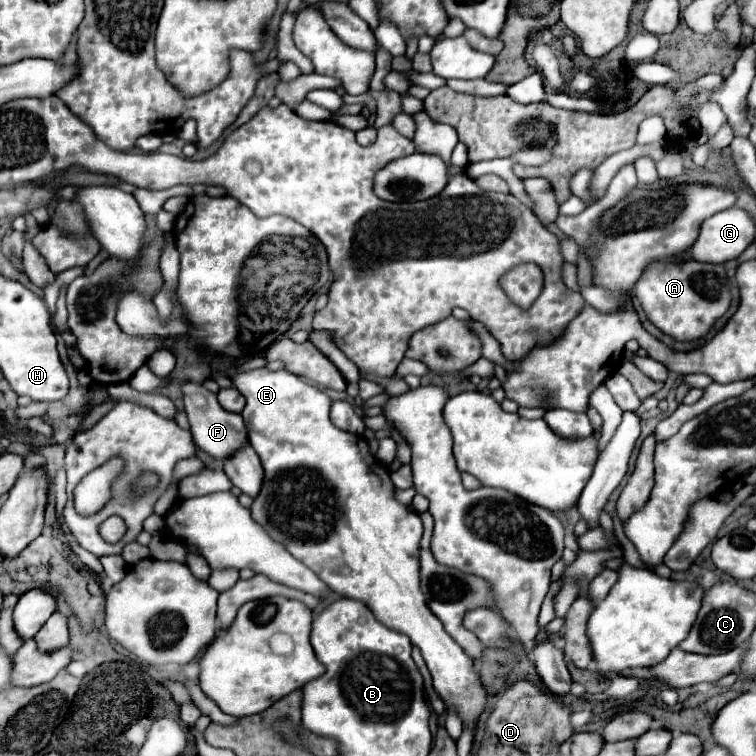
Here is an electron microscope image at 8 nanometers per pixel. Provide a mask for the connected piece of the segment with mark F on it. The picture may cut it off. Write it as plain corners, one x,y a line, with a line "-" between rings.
182,381
182,401
184,401
184,411
190,421
190,431
194,437
194,443
210,453
212,457
218,459
228,459
236,447
246,443
246,427
242,421
240,413
228,413
226,409
220,407
216,393
210,393
202,383
192,383
192,381

